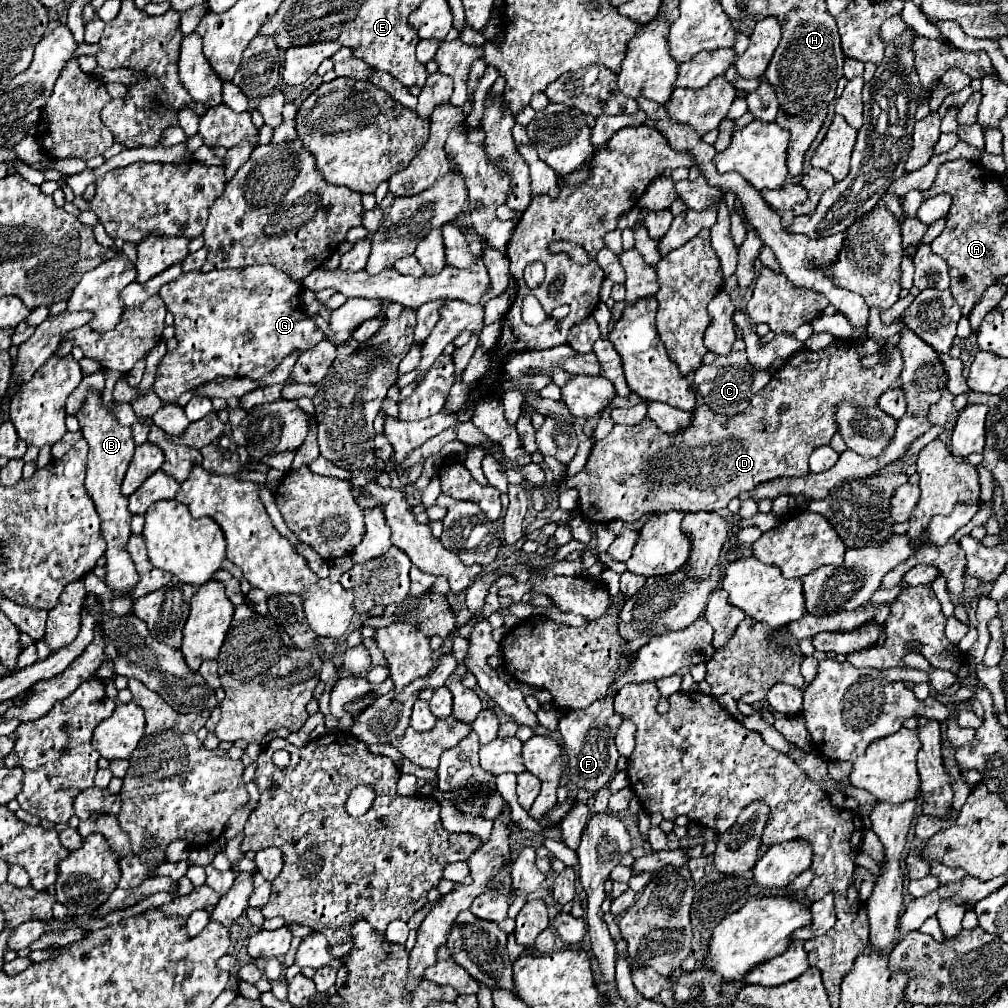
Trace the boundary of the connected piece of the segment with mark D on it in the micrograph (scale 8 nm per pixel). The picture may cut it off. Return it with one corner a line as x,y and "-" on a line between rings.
837,341
821,351
797,351
773,373
769,385
763,387
739,415
721,415
701,405
691,413
691,425
679,433
665,433
647,417
635,427
615,425
605,439
595,443
585,467
571,477
569,483
563,483
559,491
579,491
579,511
587,521
609,523
621,519
635,523
639,517
659,511
719,511
725,509
731,499
751,491
763,481
807,475
811,451
829,443
837,431
833,419
835,405
855,403
859,407
871,407
877,405
883,391
901,387
903,357
899,349
893,349
889,357
887,351
881,349
881,361
875,367
863,367
857,345
857,341

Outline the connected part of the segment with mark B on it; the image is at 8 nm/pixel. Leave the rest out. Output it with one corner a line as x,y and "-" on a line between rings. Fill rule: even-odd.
89,389
81,409
77,411
77,421
81,425
81,433
85,437
85,441
89,443
89,457
87,457
87,477
85,477
85,487
89,491
89,495
93,497
95,501
95,507
97,507
97,513
99,517
103,519
103,537
107,541
107,551
105,551
105,557
107,557
107,577
105,577
105,583
113,589
115,597
113,597
113,611
115,613
129,613
131,607
133,607
133,601
119,593
125,593
125,591
131,591
137,583
137,571
131,563
131,557
127,555
125,547
127,547
127,539
131,537
131,513
127,509
127,497
121,493
121,481
125,477
125,471
127,471
127,465
133,457
133,449
135,449
135,443
133,443
133,433
131,433
131,427
123,427
119,425
117,417
113,415
111,407
103,403
103,395
99,391
93,391

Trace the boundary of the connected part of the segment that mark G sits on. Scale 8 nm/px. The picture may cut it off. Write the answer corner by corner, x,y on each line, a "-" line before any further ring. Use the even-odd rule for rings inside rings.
253,265
245,269
215,269
209,273
203,271
187,271
181,273
175,281
165,283
159,291
165,301
167,311
175,317
175,339
179,347
173,353
163,357
163,363
157,371
157,381
153,391
167,403
177,403
177,399
207,381
219,377
249,377
253,381
263,379
273,373
277,365
291,353
307,351
325,339
323,331
315,325
315,321
303,313
299,305
299,295
303,285
299,281
289,279
283,271
271,265

